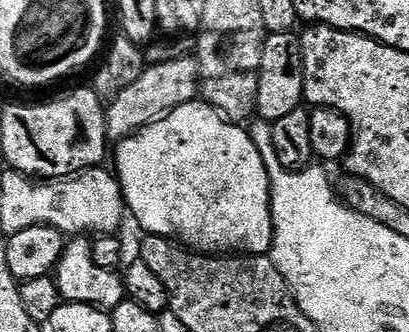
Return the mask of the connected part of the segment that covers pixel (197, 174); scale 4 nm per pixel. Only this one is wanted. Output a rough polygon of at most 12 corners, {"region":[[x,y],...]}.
{"region":[[206,102],[118,141],[144,233],[270,253],[271,179]]}

